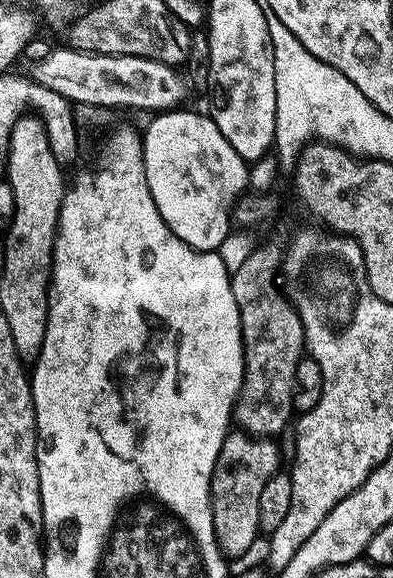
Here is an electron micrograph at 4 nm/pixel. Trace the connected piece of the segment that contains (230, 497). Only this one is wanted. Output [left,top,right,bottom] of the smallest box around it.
[211,430,281,558]

